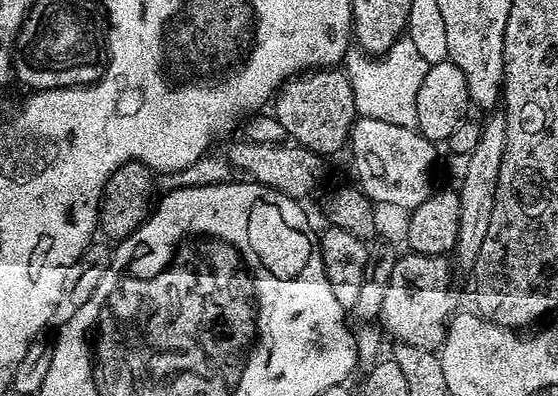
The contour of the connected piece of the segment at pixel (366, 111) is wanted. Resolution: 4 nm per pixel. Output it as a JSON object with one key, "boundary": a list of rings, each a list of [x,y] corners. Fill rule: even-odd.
{"boundary":[[[412,38],[397,40],[391,50],[376,58],[357,50],[350,51],[343,64],[347,69],[351,90],[355,94],[358,117],[391,122],[391,126],[417,127],[415,98],[419,98],[419,86],[423,86],[423,78],[427,78],[430,64],[425,61],[423,54],[419,54],[419,46],[415,46]]]}

